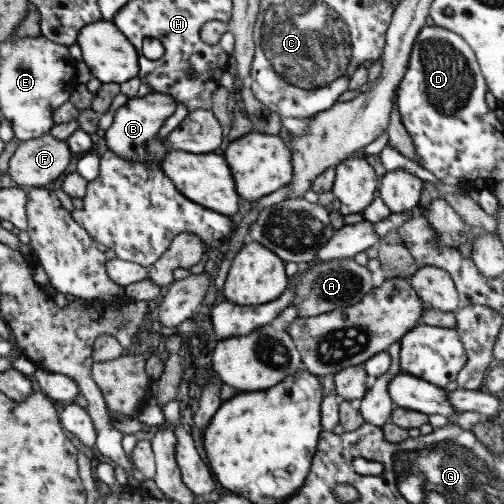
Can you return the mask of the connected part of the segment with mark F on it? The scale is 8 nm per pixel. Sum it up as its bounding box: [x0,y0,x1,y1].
[5,133,71,188]

